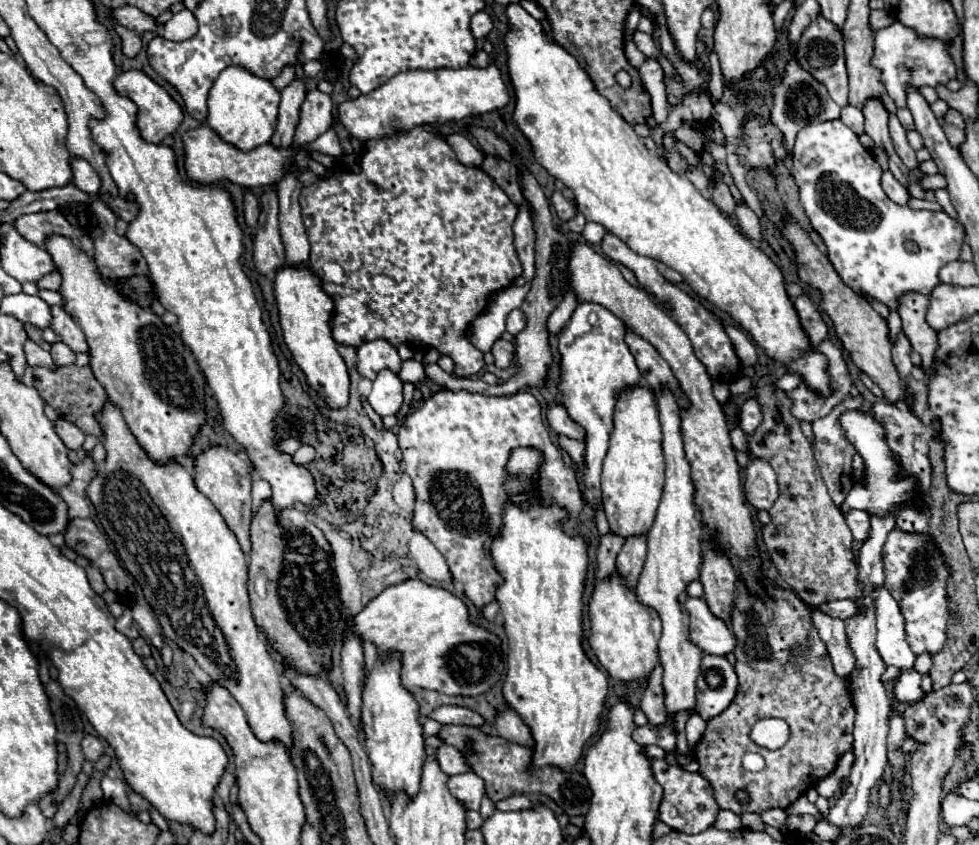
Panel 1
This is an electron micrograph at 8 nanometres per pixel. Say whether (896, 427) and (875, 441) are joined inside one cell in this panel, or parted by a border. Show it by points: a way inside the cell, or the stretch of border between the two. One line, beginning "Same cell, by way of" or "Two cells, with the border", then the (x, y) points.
Two cells, with the border (869, 408), (873, 417), (878, 422), (881, 422), (882, 426), (885, 426), (889, 447), (895, 454), (895, 457), (897, 457), (902, 471)

